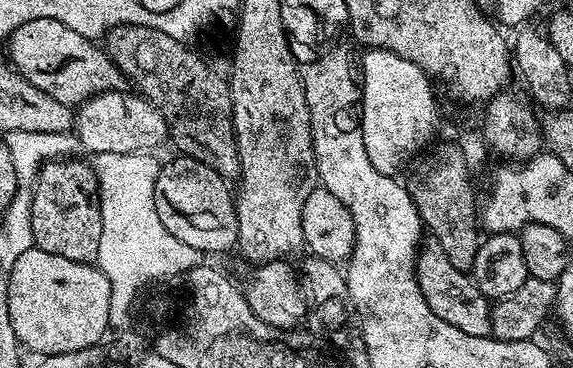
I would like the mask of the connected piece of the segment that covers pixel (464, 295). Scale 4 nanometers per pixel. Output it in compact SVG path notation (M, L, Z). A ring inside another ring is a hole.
M427 237L421 243L414 264L414 277L420 284L420 292L424 292L424 300L428 300L428 308L440 316L440 320L448 320L460 332L468 332L468 336L491 337L490 307L491 299L486 298L467 271L455 268L444 256L444 248L440 248L437 240Z

